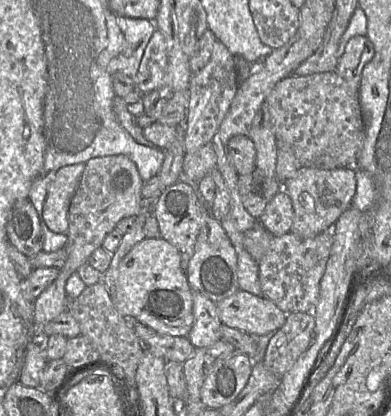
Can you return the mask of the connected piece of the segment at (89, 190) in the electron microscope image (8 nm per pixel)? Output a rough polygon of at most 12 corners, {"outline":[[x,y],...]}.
{"outline":[[126,155],[85,163],[68,210],[67,260],[34,302],[66,310],[68,278],[117,223],[147,208]]}

